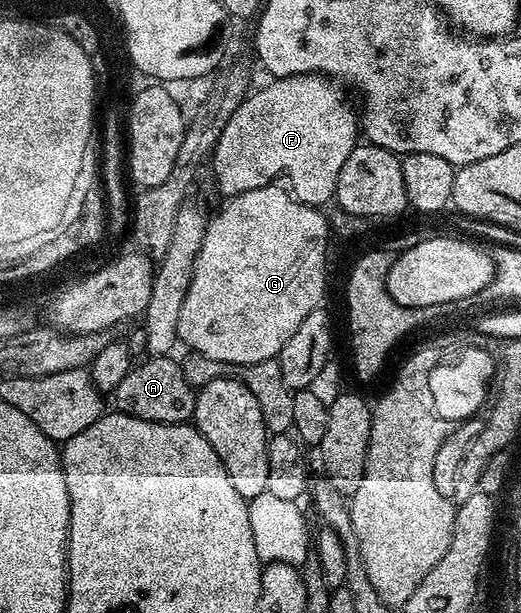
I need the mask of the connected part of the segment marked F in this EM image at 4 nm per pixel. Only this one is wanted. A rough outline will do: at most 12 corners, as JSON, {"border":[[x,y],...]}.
{"border":[[325,76],[256,87],[209,160],[223,198],[284,176],[323,206],[360,139]]}

